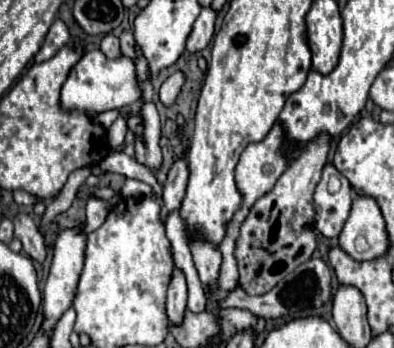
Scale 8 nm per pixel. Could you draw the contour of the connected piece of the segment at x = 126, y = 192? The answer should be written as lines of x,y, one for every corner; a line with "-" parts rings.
125,180
125,186
121,188
121,196
129,198
129,196
149,196
151,194
151,188
145,184
145,182
139,182
139,180

